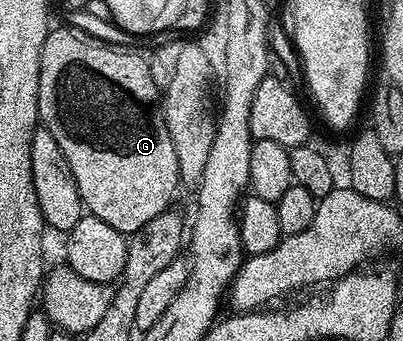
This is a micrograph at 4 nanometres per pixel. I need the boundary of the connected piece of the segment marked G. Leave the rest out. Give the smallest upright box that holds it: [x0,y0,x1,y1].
[37,27,182,234]

